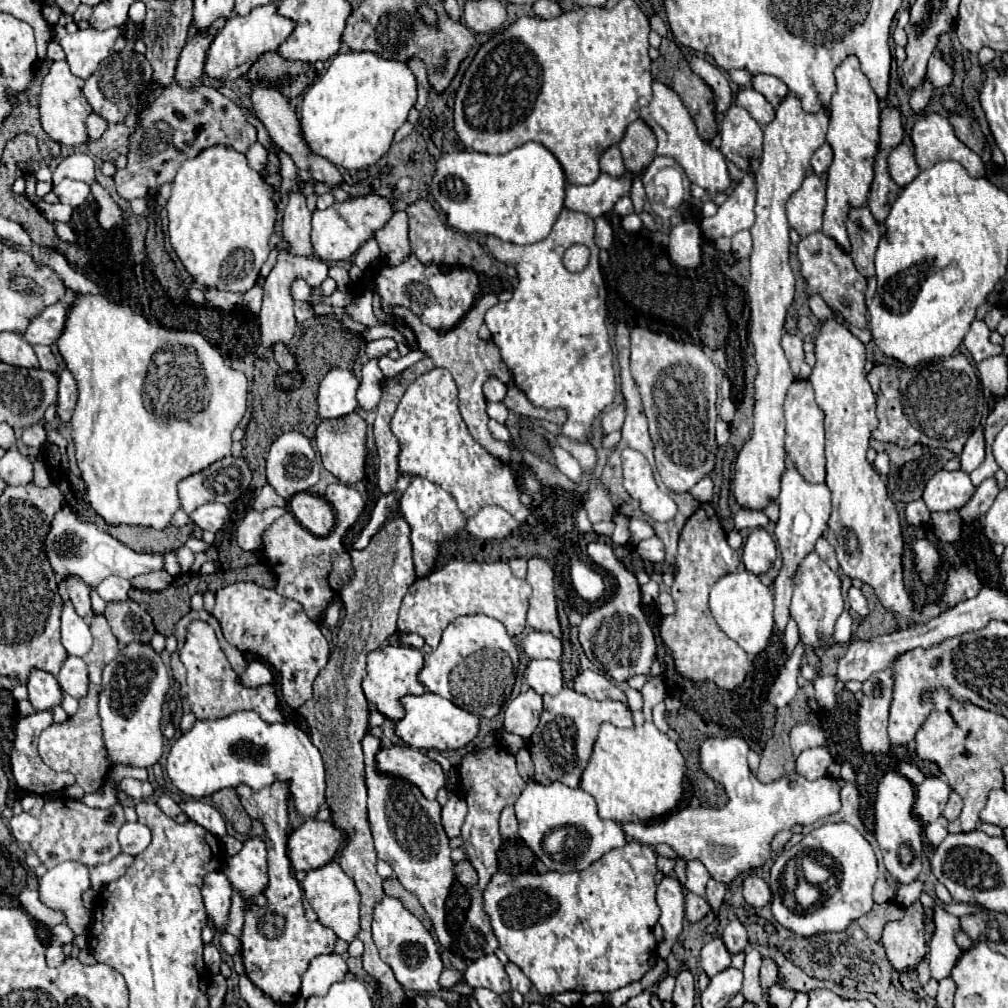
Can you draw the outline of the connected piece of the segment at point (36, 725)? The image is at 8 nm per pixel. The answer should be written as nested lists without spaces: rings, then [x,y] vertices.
[[[36,711],[34,715],[22,717],[18,721],[16,727],[16,739],[14,739],[14,747],[10,751],[10,759],[12,759],[12,773],[14,779],[18,783],[18,787],[22,787],[24,791],[36,793],[36,795],[44,795],[44,793],[54,793],[60,791],[64,787],[70,787],[74,783],[74,775],[70,773],[56,773],[54,769],[50,769],[38,755],[36,745],[38,745],[38,735],[52,725],[52,713],[50,711]]]

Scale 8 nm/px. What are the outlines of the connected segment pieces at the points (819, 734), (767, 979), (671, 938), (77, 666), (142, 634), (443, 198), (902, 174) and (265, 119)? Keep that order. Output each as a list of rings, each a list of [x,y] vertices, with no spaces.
[[[814,723],[794,725],[790,731],[790,747],[798,757],[802,751],[812,747],[822,747],[826,743],[826,731]]]
[[[764,959],[764,961],[762,961],[760,983],[762,983],[762,989],[764,989],[764,991],[766,991],[770,985],[778,983],[778,967],[776,967],[774,961],[770,961],[770,959]]]
[[[666,875],[660,881],[656,891],[656,903],[660,907],[658,923],[664,929],[664,937],[658,943],[658,955],[660,959],[666,959],[682,931],[682,921],[684,921],[684,893],[682,885],[674,875]]]
[[[68,657],[60,669],[58,683],[64,693],[80,699],[88,691],[88,669],[80,657]]]
[[[134,601],[124,603],[108,603],[104,617],[108,619],[112,633],[116,639],[126,645],[130,641],[150,643],[152,635],[156,633],[152,617]]]
[[[526,143],[504,155],[442,153],[436,161],[430,193],[452,229],[466,235],[488,233],[502,241],[528,245],[548,237],[564,207],[566,177],[558,159],[544,145]]]
[[[900,143],[898,147],[894,147],[888,155],[888,173],[892,177],[894,183],[898,183],[900,187],[904,187],[906,183],[910,183],[920,169],[916,169],[916,159],[914,153],[910,151],[910,147],[906,143]]]
[[[258,81],[258,83],[252,87],[250,101],[252,101],[252,107],[254,107],[254,115],[256,115],[256,117],[262,121],[262,125],[268,129],[268,133],[270,133],[272,141],[276,143],[276,147],[282,149],[284,153],[288,153],[290,159],[294,161],[294,165],[296,165],[298,169],[310,171],[310,175],[314,177],[316,183],[324,183],[324,185],[328,185],[328,187],[340,187],[340,185],[344,183],[340,171],[338,171],[330,161],[326,161],[326,159],[322,159],[322,157],[318,157],[318,155],[314,155],[314,153],[308,151],[308,147],[306,147],[304,139],[302,139],[302,133],[300,133],[300,121],[298,121],[296,113],[290,109],[288,99],[286,99],[282,93],[278,93],[276,89],[268,87],[268,83]]]

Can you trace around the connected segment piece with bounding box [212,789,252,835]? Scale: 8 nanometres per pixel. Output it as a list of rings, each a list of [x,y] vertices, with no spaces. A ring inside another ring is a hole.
[[[220,789],[212,795],[212,801],[214,801],[214,807],[222,813],[222,817],[232,823],[236,833],[242,833],[242,835],[250,833],[252,821],[244,811],[244,807],[240,805],[236,789]]]

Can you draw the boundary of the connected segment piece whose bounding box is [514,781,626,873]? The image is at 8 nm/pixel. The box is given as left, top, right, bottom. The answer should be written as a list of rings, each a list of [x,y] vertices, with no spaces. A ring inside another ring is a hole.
[[[530,781],[526,785],[526,789],[522,791],[522,795],[518,797],[518,801],[514,803],[514,811],[516,811],[518,825],[520,825],[520,837],[534,851],[534,855],[552,871],[560,871],[560,873],[582,871],[590,863],[600,859],[604,853],[608,853],[608,851],[612,851],[616,847],[624,847],[626,845],[626,835],[624,835],[620,823],[610,821],[610,819],[600,819],[598,813],[596,813],[594,797],[590,797],[580,787],[578,789],[570,789],[570,787],[562,785],[560,781],[554,781],[550,785],[540,785],[536,781]],[[566,825],[578,827],[582,833],[586,833],[586,849],[572,851],[572,857],[568,855],[570,851],[564,851],[562,855],[546,853],[544,851],[544,837],[548,833],[552,833],[554,829],[566,827]],[[574,853],[580,853],[580,855],[574,855]]]

